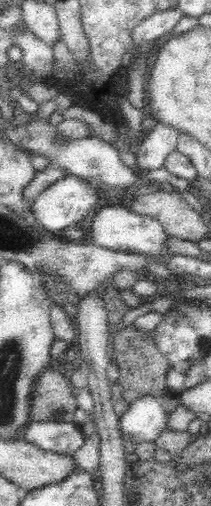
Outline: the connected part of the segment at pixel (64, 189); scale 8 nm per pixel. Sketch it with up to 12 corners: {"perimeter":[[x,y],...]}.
{"perimeter":[[66,173],[31,212],[55,233],[92,216],[104,202],[92,182]]}

